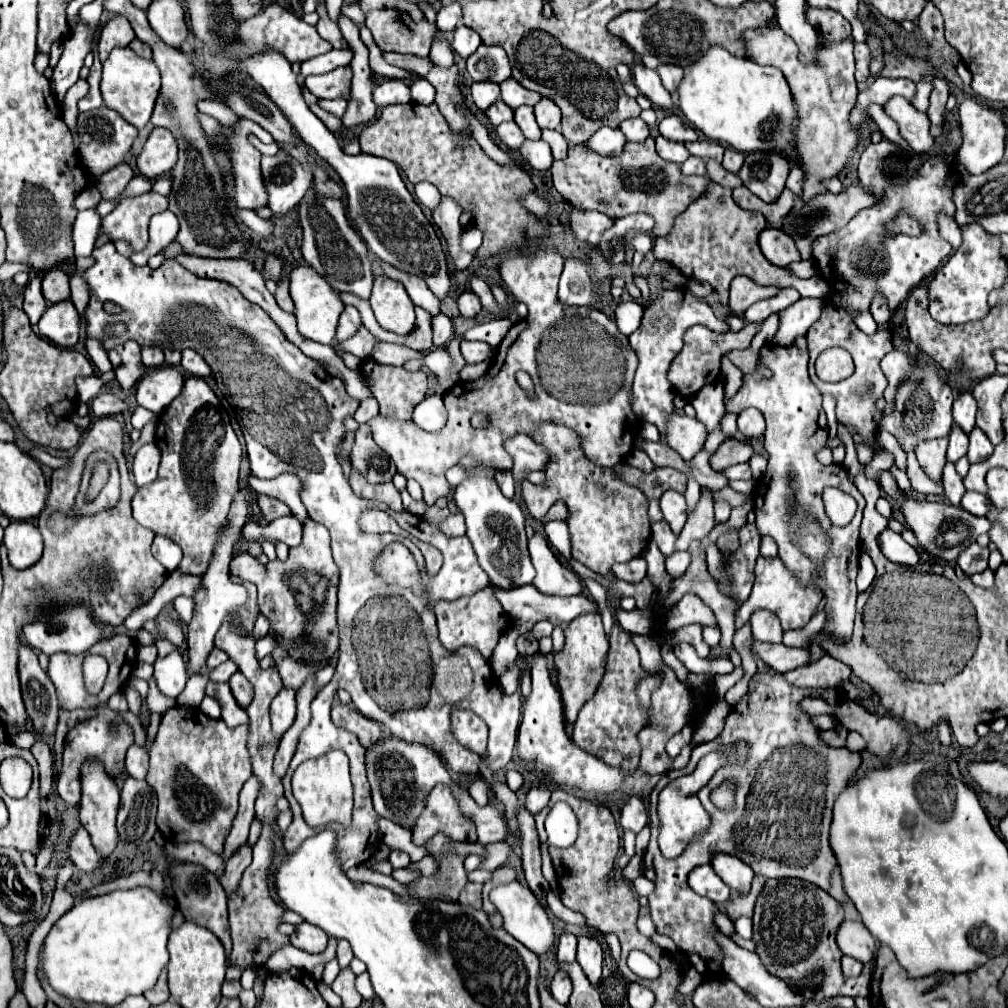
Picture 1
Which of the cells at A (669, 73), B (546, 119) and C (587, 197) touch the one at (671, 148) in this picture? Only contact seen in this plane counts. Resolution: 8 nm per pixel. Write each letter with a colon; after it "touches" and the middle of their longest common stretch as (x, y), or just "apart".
A: apart
B: apart
C: touches (662, 157)

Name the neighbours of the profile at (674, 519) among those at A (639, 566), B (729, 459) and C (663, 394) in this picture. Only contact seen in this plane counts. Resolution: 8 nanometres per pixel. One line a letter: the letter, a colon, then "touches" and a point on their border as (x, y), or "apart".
A: apart
B: apart
C: apart

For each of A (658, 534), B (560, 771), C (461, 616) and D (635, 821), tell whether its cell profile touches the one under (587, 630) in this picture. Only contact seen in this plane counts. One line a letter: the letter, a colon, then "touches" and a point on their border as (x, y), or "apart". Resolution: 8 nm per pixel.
A: apart
B: touches (561, 700)
C: apart
D: apart

